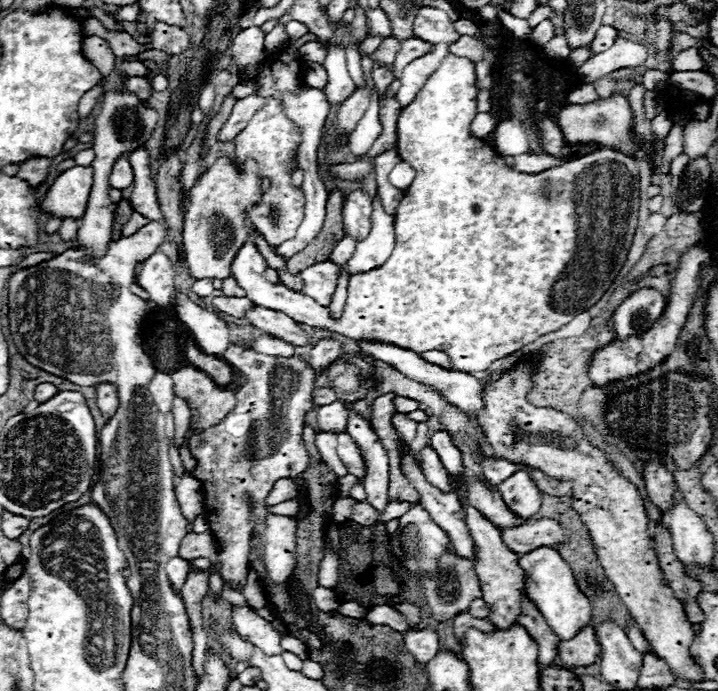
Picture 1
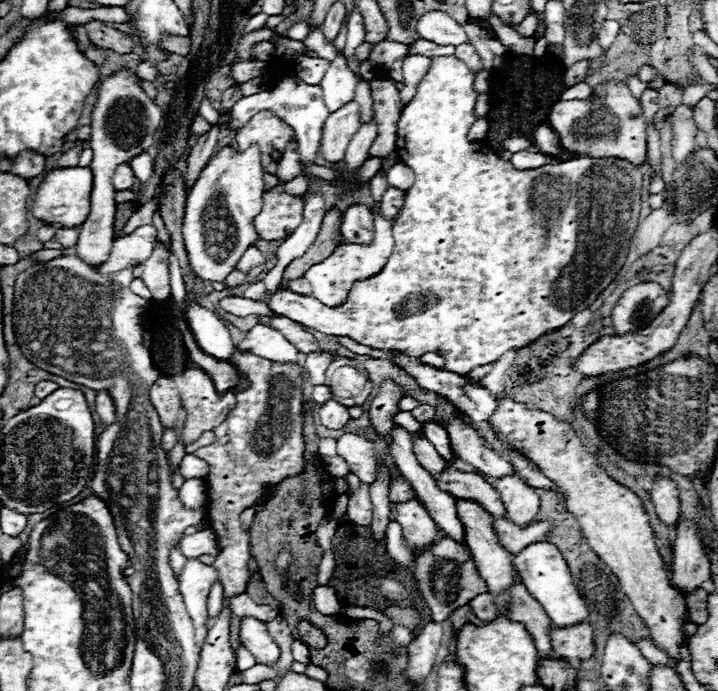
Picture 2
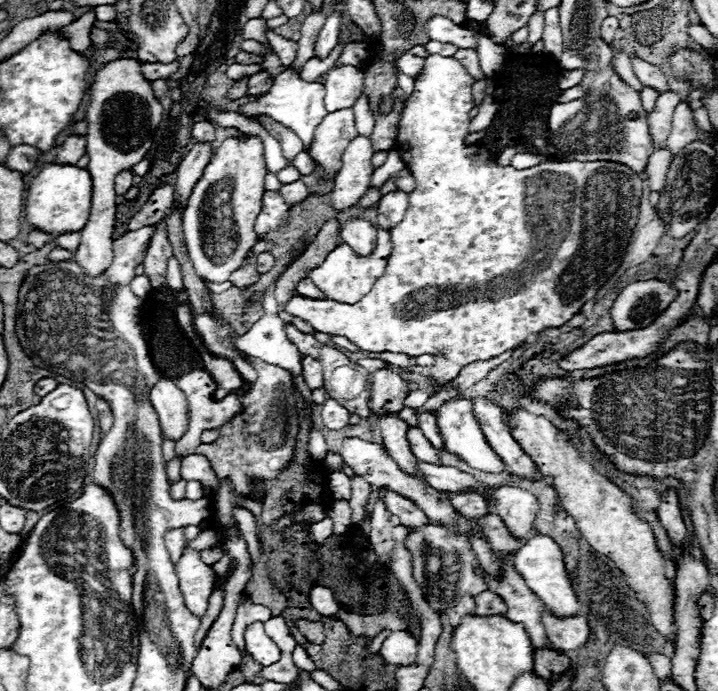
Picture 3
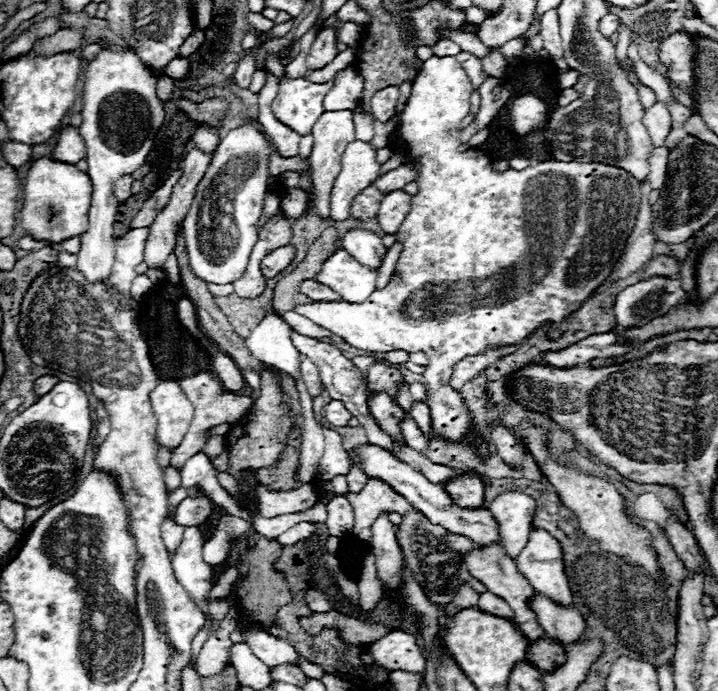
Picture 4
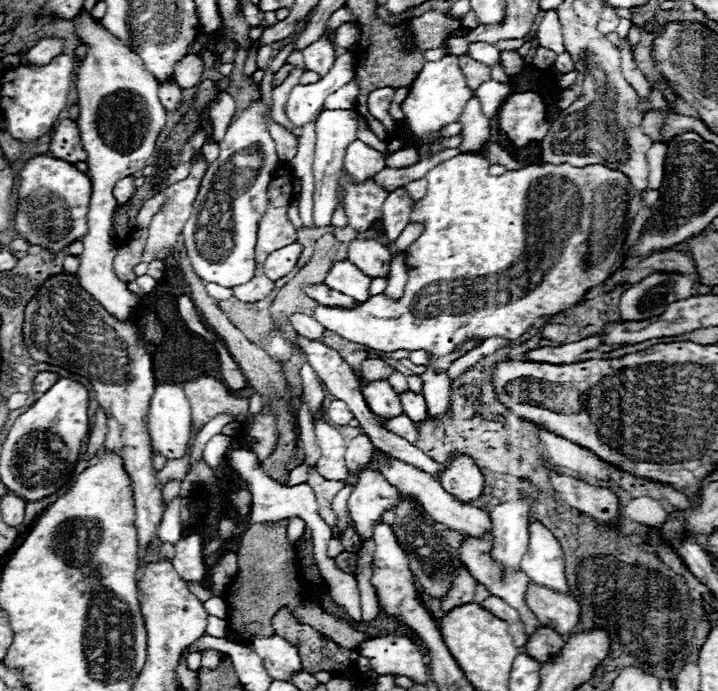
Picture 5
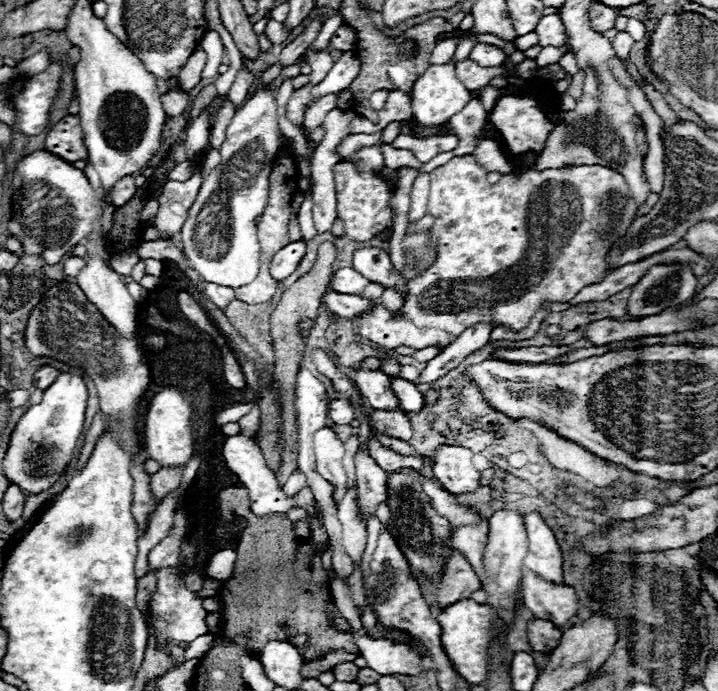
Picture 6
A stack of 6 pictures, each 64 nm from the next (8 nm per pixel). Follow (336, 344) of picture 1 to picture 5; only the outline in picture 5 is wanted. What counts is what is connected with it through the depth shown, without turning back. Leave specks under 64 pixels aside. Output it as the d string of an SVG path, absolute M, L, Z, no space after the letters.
M308 362L302 364L300 368L300 380L302 380L302 392L304 392L304 398L310 406L310 412L312 416L316 414L316 410L322 406L322 400L324 400L324 386L320 382L320 378L316 376L316 372L312 370L312 366Z

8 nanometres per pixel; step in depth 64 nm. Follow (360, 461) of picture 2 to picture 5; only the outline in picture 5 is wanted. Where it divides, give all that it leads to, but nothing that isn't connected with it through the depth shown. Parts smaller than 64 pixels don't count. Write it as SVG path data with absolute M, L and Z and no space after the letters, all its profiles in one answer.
M382 456L382 458L372 458L370 460L370 466L374 470L378 470L392 486L398 488L400 494L406 494L410 498L414 498L428 514L434 522L440 522L444 526L448 526L450 530L456 530L456 532L462 532L462 534L468 534L468 536L474 536L474 538L482 538L486 532L490 534L492 532L492 522L490 522L490 516L476 508L476 506L470 506L470 504L460 504L452 494L448 494L440 482L432 476L428 476L426 472L420 472L418 468L412 468L410 464L404 464L396 458L388 458L388 456Z

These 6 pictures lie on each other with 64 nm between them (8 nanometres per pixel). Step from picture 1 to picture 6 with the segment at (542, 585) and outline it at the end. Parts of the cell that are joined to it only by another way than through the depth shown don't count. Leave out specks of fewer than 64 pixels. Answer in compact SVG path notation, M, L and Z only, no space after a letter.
M536 512L524 516L524 526L528 530L528 554L524 558L524 566L546 582L564 584L562 552L554 532Z

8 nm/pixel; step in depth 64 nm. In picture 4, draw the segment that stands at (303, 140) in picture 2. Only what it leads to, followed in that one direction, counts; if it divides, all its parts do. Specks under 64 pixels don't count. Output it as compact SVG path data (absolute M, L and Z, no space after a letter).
M284 76L278 84L278 96L272 102L272 112L276 120L290 126L300 136L308 136L324 114L322 100L332 88L330 82L314 84L304 78L290 80Z

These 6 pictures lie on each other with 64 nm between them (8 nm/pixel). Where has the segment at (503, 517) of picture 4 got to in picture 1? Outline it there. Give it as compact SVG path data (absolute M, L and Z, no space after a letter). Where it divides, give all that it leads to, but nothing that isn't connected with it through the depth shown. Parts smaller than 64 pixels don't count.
M518 470L508 480L504 480L504 484L496 486L496 490L508 508L524 520L532 518L532 514L536 514L542 504L542 492L530 478L528 470Z

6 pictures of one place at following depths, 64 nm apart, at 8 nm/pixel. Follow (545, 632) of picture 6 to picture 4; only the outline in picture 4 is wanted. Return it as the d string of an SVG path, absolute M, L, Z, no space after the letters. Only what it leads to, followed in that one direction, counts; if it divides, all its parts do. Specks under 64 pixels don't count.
M544 638L544 640L540 640L540 644L530 644L526 658L540 672L552 672L566 662L566 652L554 640Z

